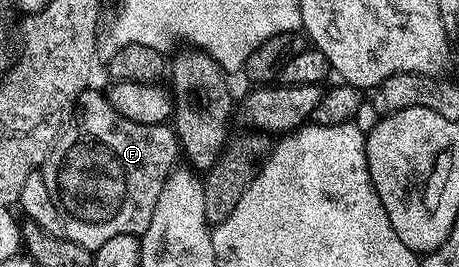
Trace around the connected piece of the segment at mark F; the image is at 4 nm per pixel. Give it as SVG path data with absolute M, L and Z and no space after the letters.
M87 90L80 94L72 119L58 133L54 147L46 155L40 169L48 186L48 194L52 194L56 210L60 210L66 239L91 250L104 246L104 242L108 242L108 238L116 238L116 234L138 236L148 230L152 210L156 210L165 180L179 163L178 156L180 158L178 133L169 123L132 122L132 118L124 118L124 114L117 112L103 93L101 96L94 91Z

